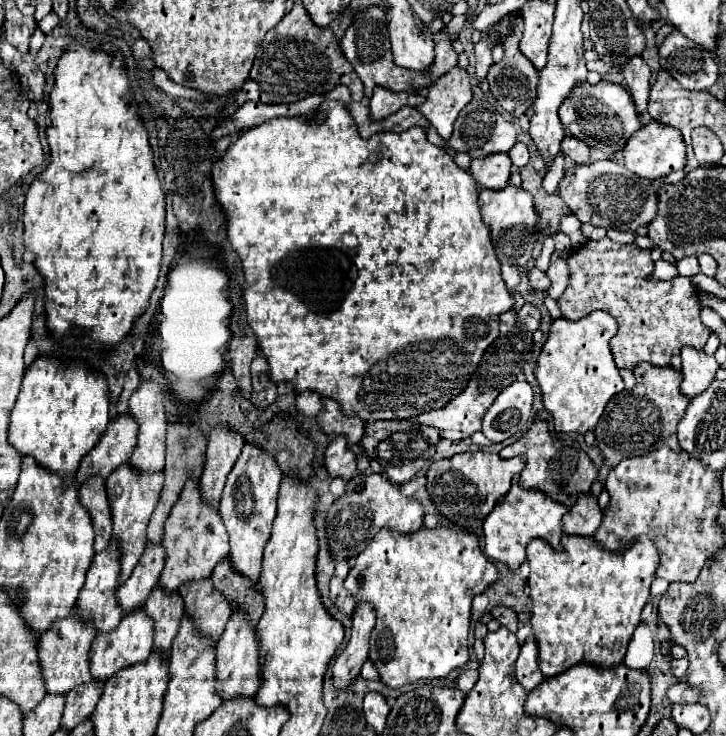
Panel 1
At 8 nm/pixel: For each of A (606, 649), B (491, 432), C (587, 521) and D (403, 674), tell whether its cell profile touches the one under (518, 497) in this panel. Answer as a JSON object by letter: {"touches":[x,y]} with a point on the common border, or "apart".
{"A":{"touches":[545,541]},"B":"apart","C":{"touches":[561,521]},"D":{"touches":[487,556]}}

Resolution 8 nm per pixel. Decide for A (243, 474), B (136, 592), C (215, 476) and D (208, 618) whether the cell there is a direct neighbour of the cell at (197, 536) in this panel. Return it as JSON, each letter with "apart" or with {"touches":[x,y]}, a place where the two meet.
{"A":{"touches":[226,533]},"B":{"touches":[164,562]},"C":{"touches":[203,500]},"D":{"touches":[192,580]}}

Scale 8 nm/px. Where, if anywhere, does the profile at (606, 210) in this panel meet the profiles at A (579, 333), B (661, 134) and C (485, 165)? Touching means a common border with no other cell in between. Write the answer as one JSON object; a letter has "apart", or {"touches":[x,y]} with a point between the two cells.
{"A":"apart","B":{"touches":[642,177]},"C":"apart"}

